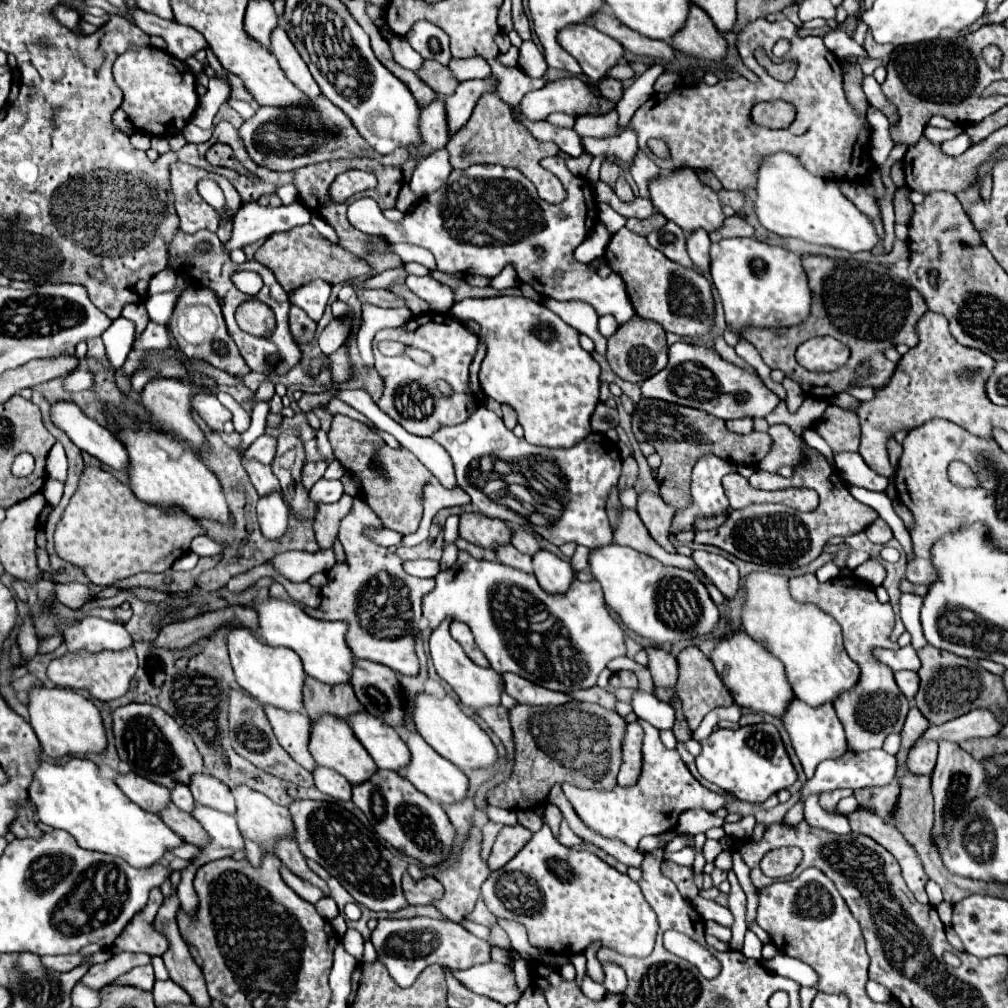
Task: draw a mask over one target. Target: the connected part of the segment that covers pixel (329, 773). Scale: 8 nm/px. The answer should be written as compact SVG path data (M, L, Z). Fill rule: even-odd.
M315 766L313 768L313 780L315 788L337 798L337 800L351 800L351 784L337 772L325 766Z

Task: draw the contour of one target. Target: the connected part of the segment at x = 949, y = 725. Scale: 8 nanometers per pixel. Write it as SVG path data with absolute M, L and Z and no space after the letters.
M977 708L965 716L959 716L957 720L949 720L941 726L931 726L923 738L927 740L951 740L951 742L963 742L969 738L981 738L981 736L997 736L1001 732L1003 724L995 718L991 710Z

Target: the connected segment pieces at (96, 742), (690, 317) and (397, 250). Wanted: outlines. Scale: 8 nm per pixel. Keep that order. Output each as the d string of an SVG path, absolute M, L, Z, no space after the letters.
M37 686L29 692L27 710L29 710L29 724L35 728L43 752L53 760L69 754L103 752L107 746L103 720L97 706L75 690Z
M621 228L611 236L605 258L613 272L617 272L627 286L633 308L639 316L661 324L667 332L679 336L703 336L713 324L713 296L711 284L705 276L691 268L681 268L673 260L665 260L661 252L649 246L645 236L637 236Z
M383 244L381 250L397 254L401 258L401 262L417 262L417 264L423 264L425 268L429 268L429 270L437 270L435 258L427 250L417 248L413 244Z

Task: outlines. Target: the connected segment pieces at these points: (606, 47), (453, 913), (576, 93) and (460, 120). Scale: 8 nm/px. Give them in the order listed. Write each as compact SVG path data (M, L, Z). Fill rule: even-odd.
M569 24L557 36L559 46L573 54L583 72L589 76L595 94L600 95L597 83L611 66L623 58L623 46L607 34L595 30L591 24Z
M471 824L469 836L467 836L467 840L463 842L463 850L461 850L459 860L457 860L455 866L449 866L447 870L435 870L435 872L427 872L427 870L421 868L421 866L409 866L409 874L411 874L413 880L423 880L425 876L433 876L435 880L439 880L439 882L443 884L445 892L443 892L441 900L435 900L435 902L433 902L433 906L435 906L447 920L451 920L451 922L461 922L463 918L467 918L467 914L471 914L471 910L475 908L475 902L479 900L479 888L481 888L481 884L483 884L483 882L489 878L489 874L491 874L491 870L487 868L487 864L483 862L483 858L481 858L481 854L479 854L479 852L481 852L481 842L483 842L483 838L481 838L481 828L475 826L475 824Z
M575 76L549 82L545 88L525 94L521 100L521 112L533 122L545 120L553 112L565 112L571 116L595 116L597 110L605 114L611 108L613 104L609 100L603 96L597 98L593 88Z
M467 80L457 86L455 94L445 96L445 114L449 120L449 136L453 136L453 132L457 132L461 126L465 126L479 96L485 92L493 92L491 80Z

